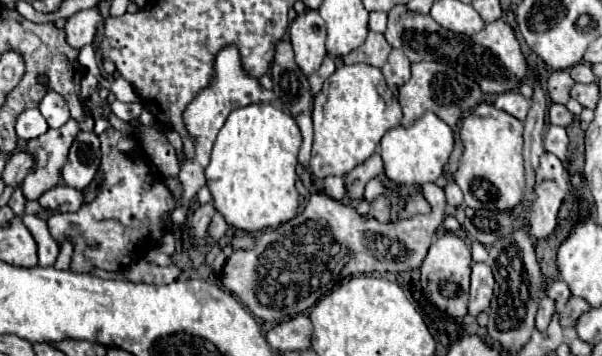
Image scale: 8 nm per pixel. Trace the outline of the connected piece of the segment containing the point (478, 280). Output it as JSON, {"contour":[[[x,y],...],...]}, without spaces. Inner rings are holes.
{"contour":[[[473,263],[473,271],[471,271],[471,299],[469,299],[469,315],[479,315],[481,311],[485,311],[491,303],[493,297],[493,273],[489,269],[489,265],[485,263]]]}

